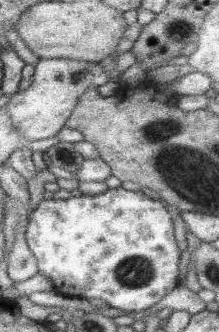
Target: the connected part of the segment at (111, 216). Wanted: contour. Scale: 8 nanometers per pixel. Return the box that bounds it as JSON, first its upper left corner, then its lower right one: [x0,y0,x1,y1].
[25,188,179,312]

